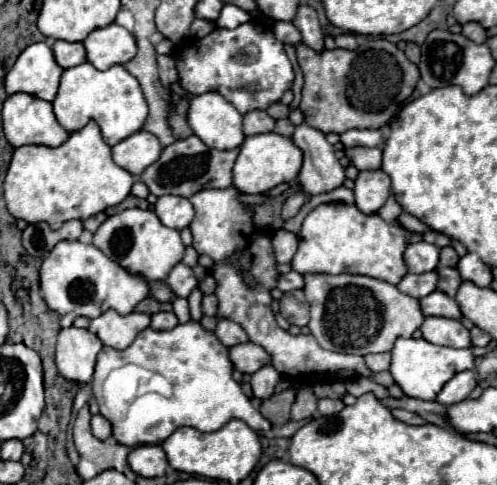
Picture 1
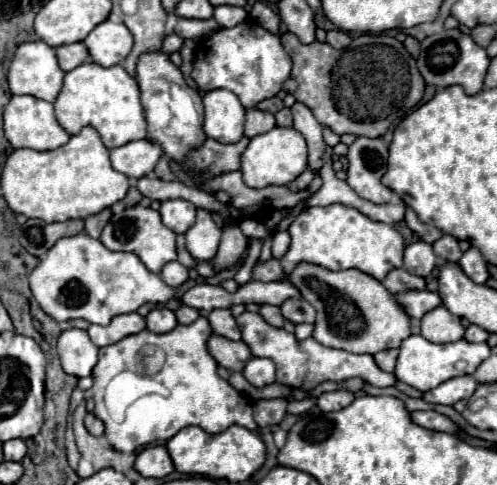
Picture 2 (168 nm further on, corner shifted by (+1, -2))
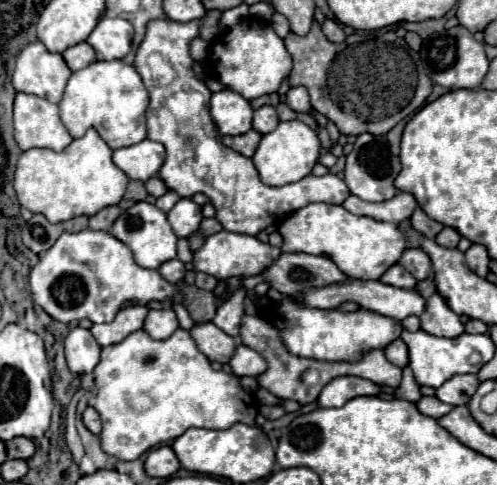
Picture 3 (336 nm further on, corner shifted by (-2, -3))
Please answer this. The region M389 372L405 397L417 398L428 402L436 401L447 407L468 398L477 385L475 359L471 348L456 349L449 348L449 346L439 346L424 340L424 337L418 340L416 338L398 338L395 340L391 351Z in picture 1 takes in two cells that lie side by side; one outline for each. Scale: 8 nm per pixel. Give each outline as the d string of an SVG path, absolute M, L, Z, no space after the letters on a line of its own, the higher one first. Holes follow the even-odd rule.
M424 337L418 340L416 338L398 338L395 340L389 366L390 375L392 375L395 384L401 388L401 392L404 393L405 397L417 398L428 402L434 402L439 396L440 391L442 391L444 384L458 374L458 372L473 369L475 369L475 359L471 348L456 349L449 348L449 346L439 346L424 340Z
M475 369L463 370L444 384L435 401L447 407L451 406L468 398L476 385L477 373L475 373Z

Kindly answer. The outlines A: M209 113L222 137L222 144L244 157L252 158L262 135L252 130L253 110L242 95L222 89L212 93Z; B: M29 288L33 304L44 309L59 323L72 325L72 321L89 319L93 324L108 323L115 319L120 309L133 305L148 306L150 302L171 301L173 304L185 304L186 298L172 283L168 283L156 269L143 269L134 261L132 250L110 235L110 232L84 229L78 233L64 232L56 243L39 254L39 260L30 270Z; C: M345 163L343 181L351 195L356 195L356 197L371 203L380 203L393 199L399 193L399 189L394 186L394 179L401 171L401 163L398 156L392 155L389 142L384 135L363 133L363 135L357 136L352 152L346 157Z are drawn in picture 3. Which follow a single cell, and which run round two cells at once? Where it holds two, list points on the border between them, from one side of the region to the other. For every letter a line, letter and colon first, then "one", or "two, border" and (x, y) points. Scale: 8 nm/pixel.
A: two, border (251, 130), (241, 134), (223, 136)
B: one
C: one

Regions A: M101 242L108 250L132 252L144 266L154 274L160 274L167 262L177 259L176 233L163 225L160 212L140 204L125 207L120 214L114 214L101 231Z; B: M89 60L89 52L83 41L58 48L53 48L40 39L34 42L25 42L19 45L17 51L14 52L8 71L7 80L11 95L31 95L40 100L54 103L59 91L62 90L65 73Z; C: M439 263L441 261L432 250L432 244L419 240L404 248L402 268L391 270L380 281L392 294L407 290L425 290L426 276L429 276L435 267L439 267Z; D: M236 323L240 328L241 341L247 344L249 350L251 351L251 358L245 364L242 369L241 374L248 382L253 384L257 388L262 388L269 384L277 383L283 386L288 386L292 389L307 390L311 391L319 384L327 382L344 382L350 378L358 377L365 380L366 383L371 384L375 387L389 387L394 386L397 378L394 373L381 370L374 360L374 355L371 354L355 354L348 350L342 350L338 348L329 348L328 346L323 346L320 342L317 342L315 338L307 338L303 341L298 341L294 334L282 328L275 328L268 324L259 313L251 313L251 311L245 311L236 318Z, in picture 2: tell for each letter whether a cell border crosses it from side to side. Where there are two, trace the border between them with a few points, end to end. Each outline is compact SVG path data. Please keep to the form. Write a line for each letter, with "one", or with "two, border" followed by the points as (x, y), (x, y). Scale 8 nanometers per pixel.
A: one
B: two, border (55, 48), (57, 62), (66, 72)
C: two, border (402, 268), (420, 275), (424, 279)
D: two, border (251, 355), (268, 357), (273, 362), (275, 382)

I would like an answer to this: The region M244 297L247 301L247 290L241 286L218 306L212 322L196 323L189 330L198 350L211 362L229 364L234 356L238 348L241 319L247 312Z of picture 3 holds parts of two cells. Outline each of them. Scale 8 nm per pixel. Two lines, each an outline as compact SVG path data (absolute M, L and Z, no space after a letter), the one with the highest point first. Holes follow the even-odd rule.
M242 286L231 292L229 297L218 306L215 317L212 319L212 323L216 327L237 341L239 340L242 316L247 312L247 309L244 309L244 297L247 301L247 290Z
M196 323L189 332L198 345L198 350L211 362L229 364L238 348L238 341L216 327L214 323Z

